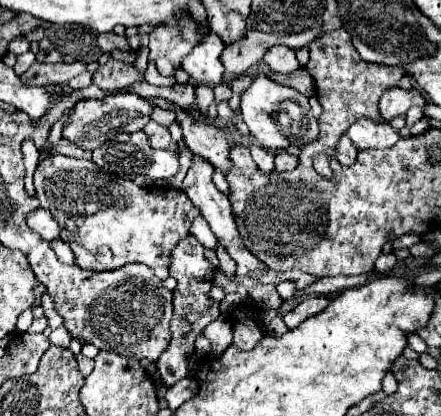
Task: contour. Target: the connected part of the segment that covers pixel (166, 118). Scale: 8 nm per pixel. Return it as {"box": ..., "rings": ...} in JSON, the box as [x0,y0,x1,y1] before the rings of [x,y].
{"box":[150,108,175,128],"rings":[[[155,108],[150,117],[158,124],[164,126],[165,128],[168,128],[168,126],[175,120],[175,112],[171,110]]]}

